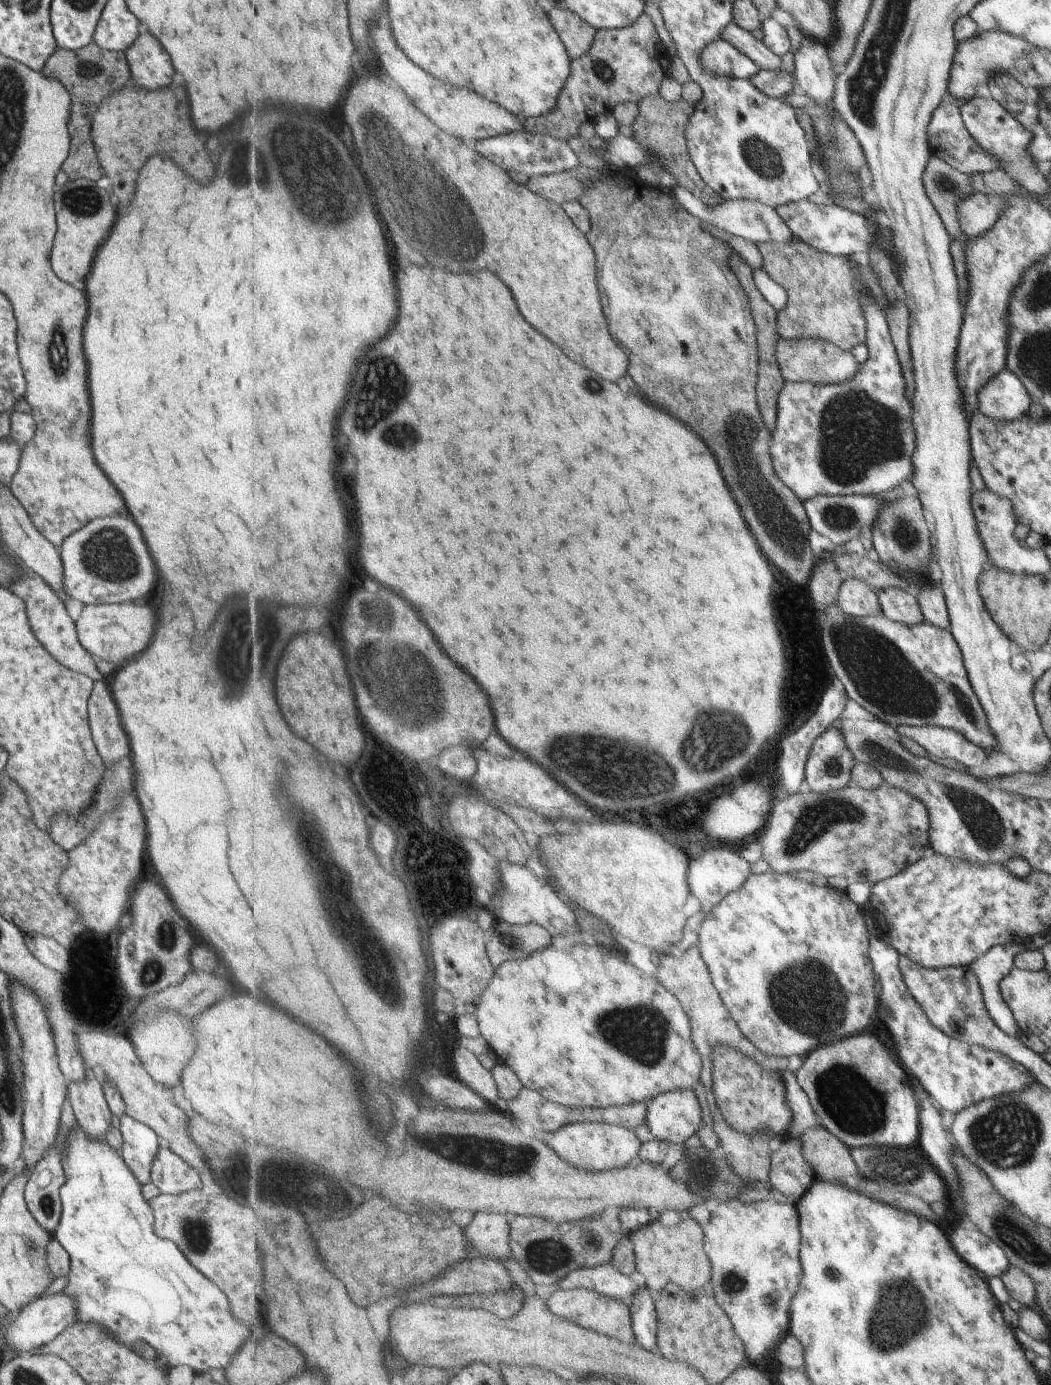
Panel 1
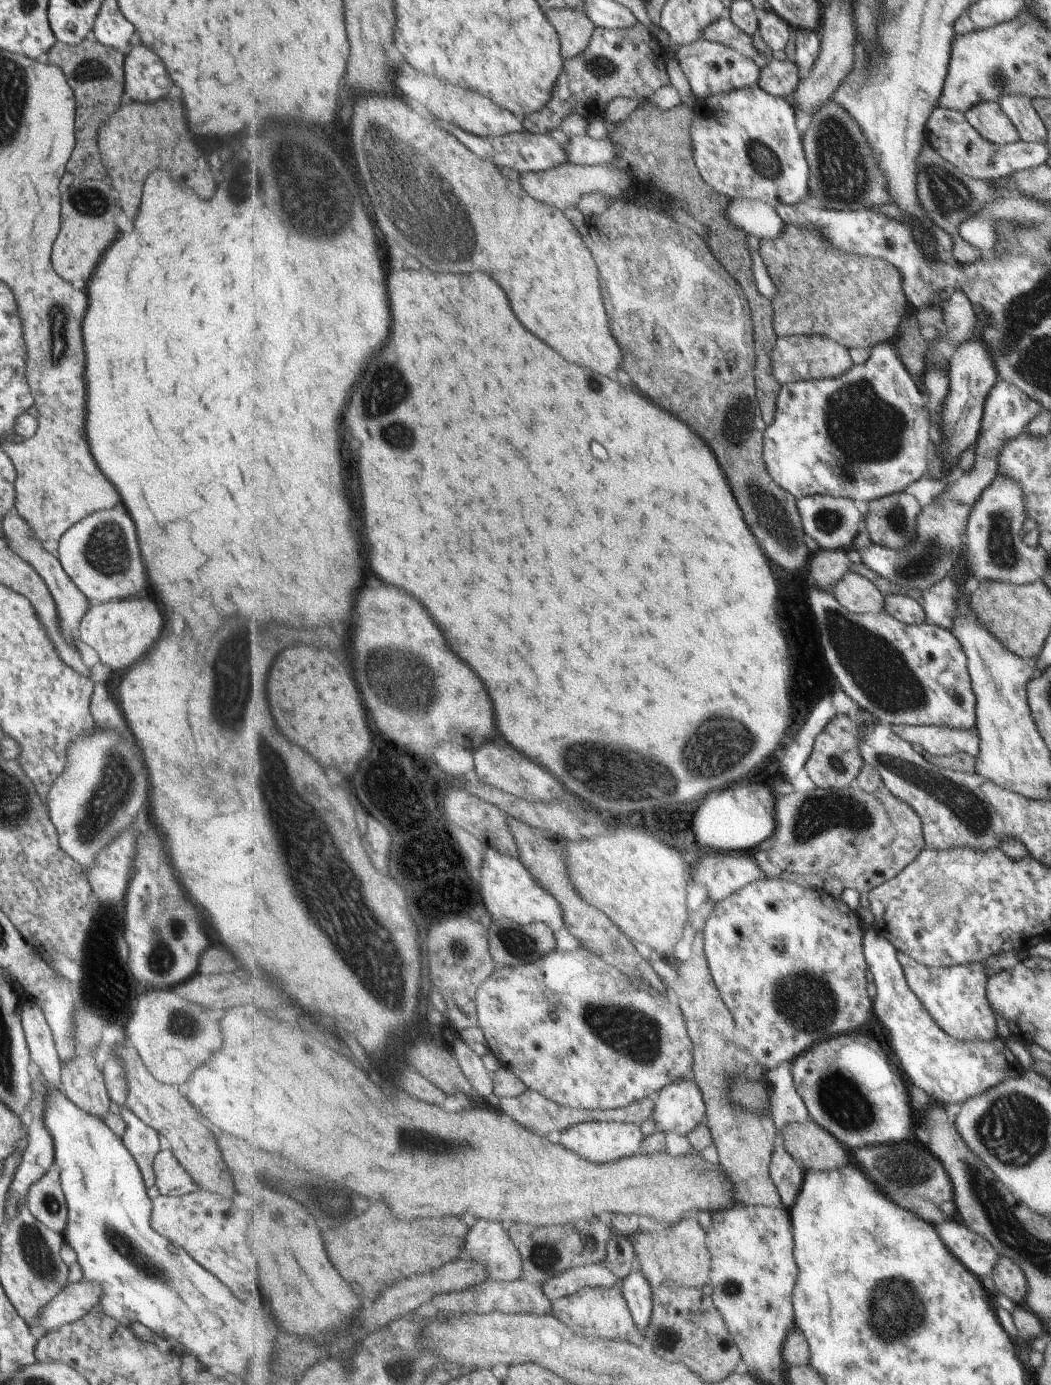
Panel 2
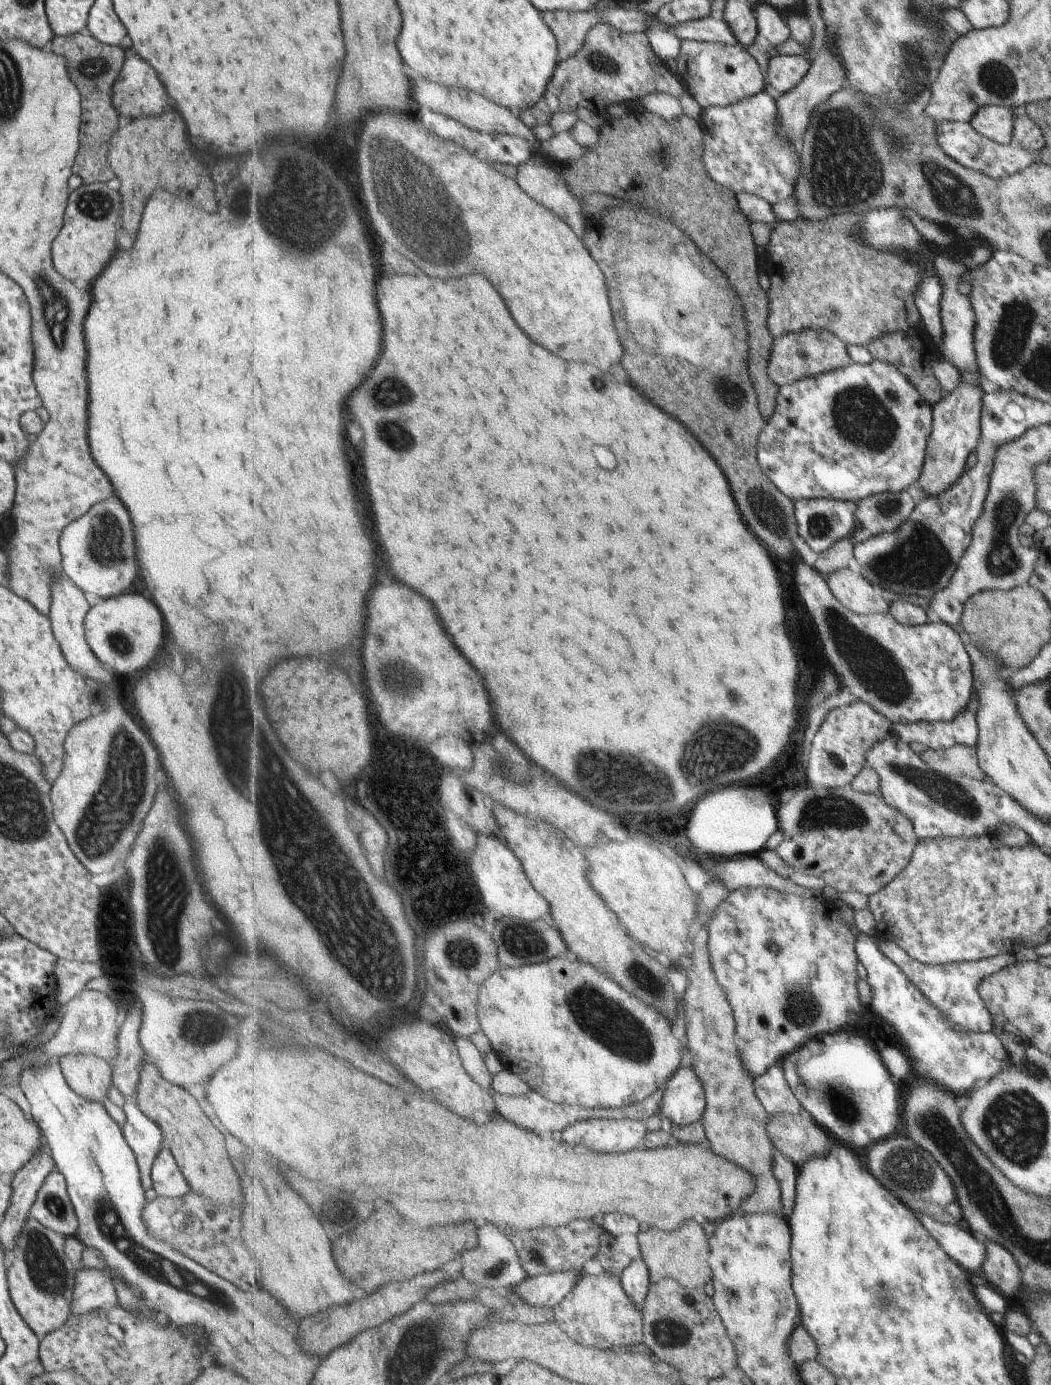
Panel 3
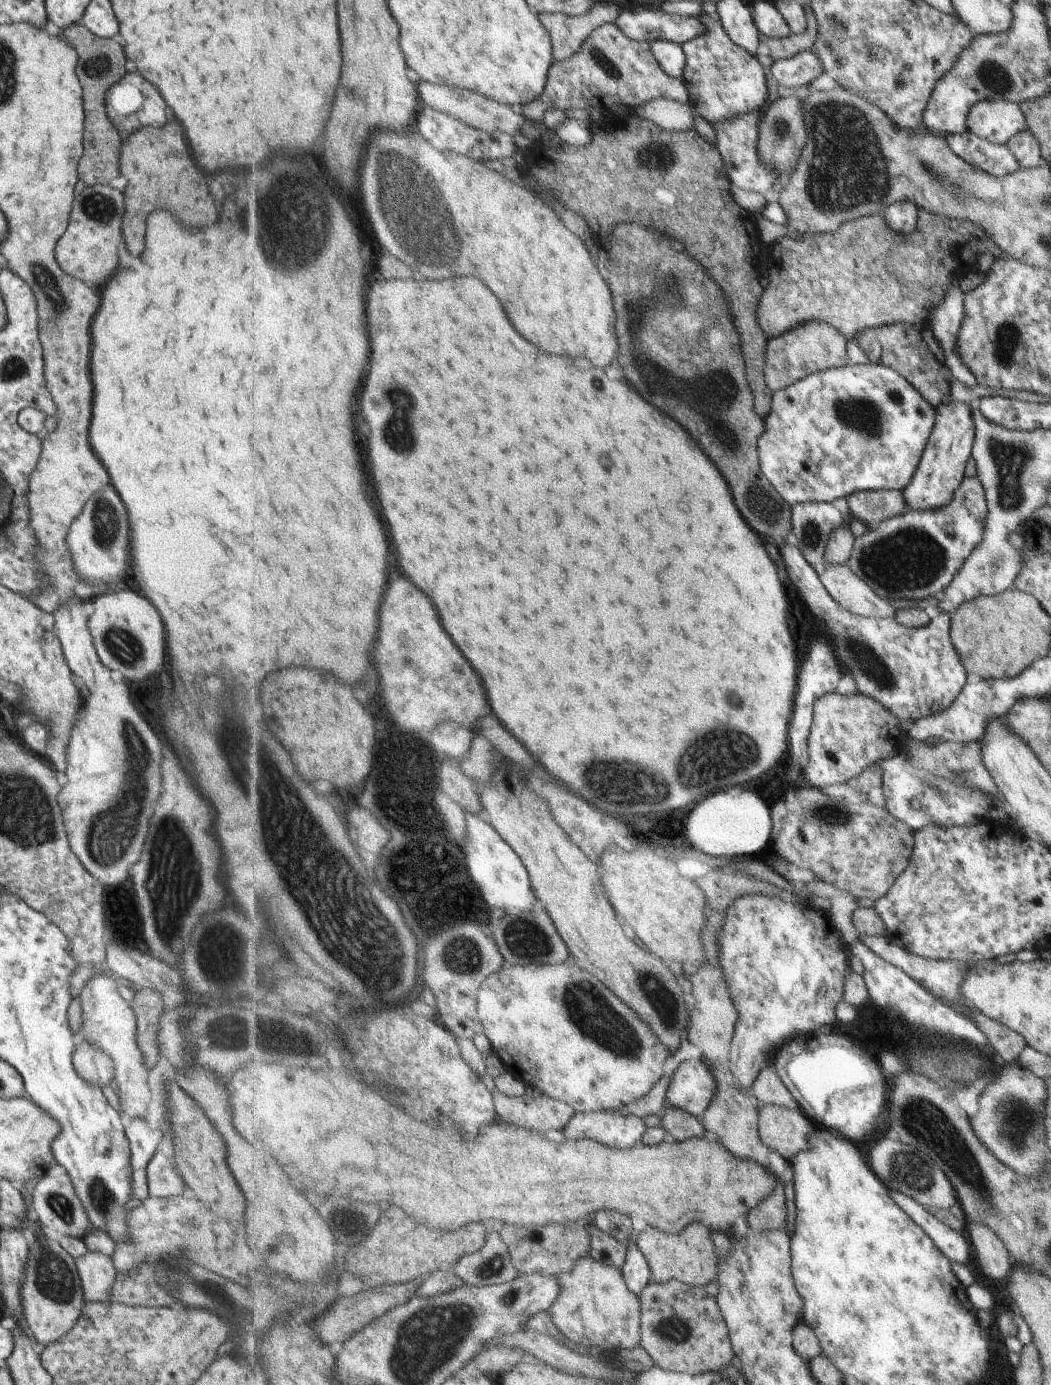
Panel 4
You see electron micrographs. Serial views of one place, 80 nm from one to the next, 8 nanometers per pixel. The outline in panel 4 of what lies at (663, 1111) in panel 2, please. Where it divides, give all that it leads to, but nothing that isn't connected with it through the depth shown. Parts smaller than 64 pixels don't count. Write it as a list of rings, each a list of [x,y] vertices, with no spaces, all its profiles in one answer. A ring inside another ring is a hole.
[[[705,1058],[684,1061],[674,1072],[666,1095],[666,1106],[681,1108],[703,1118],[717,1094],[717,1080]]]

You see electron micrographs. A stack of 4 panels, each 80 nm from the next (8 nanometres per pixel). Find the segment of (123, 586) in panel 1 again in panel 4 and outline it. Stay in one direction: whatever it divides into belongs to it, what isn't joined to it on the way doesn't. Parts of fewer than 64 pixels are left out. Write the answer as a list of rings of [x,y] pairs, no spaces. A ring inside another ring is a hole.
[[[107,484],[85,502],[81,514],[71,522],[65,534],[67,550],[71,556],[71,570],[78,585],[99,593],[107,593],[110,589],[123,585],[130,568],[128,534],[125,508],[117,492]]]

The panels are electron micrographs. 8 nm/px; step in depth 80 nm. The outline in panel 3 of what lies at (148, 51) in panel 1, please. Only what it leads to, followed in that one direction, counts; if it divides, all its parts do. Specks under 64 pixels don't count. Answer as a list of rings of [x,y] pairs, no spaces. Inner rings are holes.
[[[128,52],[122,62],[122,69],[119,71],[116,81],[112,84],[110,101],[114,106],[119,122],[124,123],[137,117],[155,119],[163,113],[161,108],[165,108],[167,96],[165,96],[165,90],[163,90],[161,82],[155,76],[155,72],[136,53]]]

